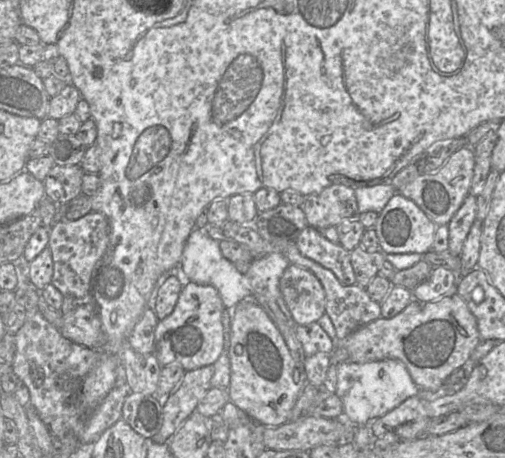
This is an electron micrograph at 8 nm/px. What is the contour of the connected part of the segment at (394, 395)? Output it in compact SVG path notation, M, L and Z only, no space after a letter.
M386 359L366 363L341 362L336 365L337 386L335 394L343 405L343 417L353 425L367 425L385 415L421 389L413 382L403 362Z

